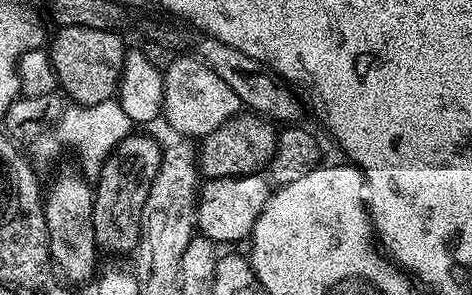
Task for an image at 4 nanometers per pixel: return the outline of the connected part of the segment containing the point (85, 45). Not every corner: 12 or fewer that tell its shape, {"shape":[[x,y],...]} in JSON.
{"shape":[[62,27],[49,41],[76,105],[112,100],[128,50],[114,29]]}

